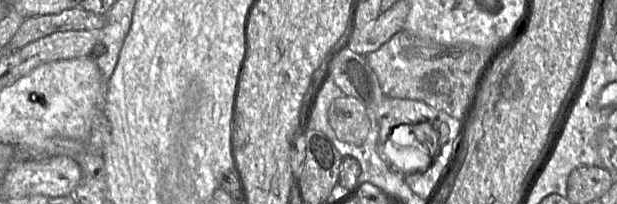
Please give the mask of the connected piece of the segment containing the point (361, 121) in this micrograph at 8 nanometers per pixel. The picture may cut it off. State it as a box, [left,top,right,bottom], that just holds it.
[328,95,371,146]

